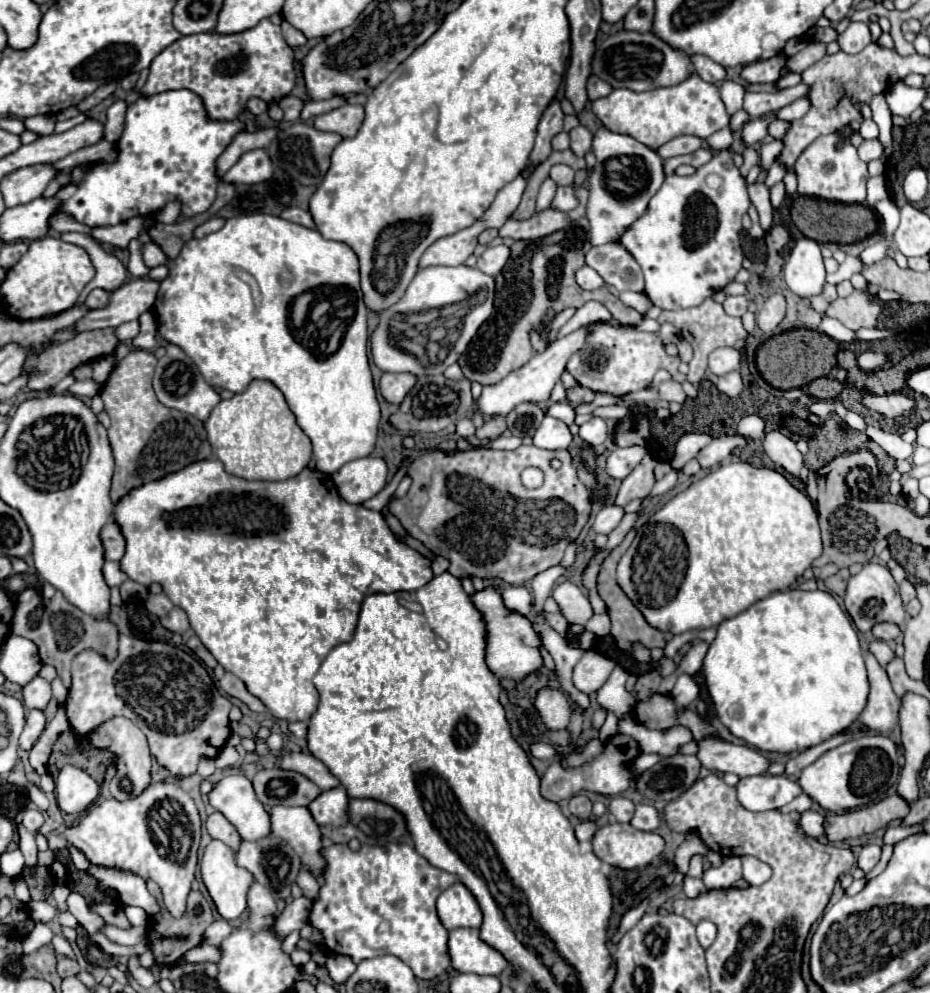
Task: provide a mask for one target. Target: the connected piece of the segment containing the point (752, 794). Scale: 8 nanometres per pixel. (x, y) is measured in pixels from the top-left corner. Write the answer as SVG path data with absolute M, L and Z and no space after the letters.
M772 774L740 778L734 788L740 804L752 812L782 808L784 804L792 802L796 796L802 794L798 782L786 776L772 776Z

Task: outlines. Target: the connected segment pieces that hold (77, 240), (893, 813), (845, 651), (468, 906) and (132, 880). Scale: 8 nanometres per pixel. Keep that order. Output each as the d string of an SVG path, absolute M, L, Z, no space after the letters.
M66 232L66 234L62 234L62 240L82 246L90 254L90 260L92 260L92 264L96 268L96 276L92 278L90 284L86 285L74 307L83 305L86 296L94 288L102 288L106 292L114 292L116 288L120 288L124 284L124 280L128 276L124 264L116 256L112 256L110 252L100 248L90 236L84 236L84 234L78 234L78 232Z
M892 794L868 808L850 810L844 814L828 814L824 828L830 842L850 840L886 828L890 822L902 820L908 812L910 804L902 796Z
M780 590L780 592L772 592L766 598L754 602L748 610L740 612L734 618L724 620L718 630L716 630L716 638L710 642L708 652L702 660L702 672L704 672L704 680L706 680L706 688L710 692L710 698L714 702L716 708L716 716L720 718L720 722L738 738L746 740L748 744L756 746L758 750L770 750L770 752L798 752L798 750L806 750L812 748L832 736L836 736L838 732L842 732L844 728L852 726L860 712L866 706L868 700L868 676L866 676L866 666L864 666L864 654L858 642L858 634L850 622L850 618L846 616L846 612L840 608L840 604L822 590L814 590L814 592L804 592L804 590Z
M456 882L454 886L440 894L438 916L448 930L482 926L482 910L474 894L462 882Z
M90 866L88 874L98 880L100 888L114 888L124 904L134 904L144 908L150 918L156 916L158 904L150 896L146 882L140 876L116 868L104 868L104 866Z

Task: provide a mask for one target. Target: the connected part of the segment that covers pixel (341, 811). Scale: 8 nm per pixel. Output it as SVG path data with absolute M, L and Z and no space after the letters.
M342 786L322 792L308 808L314 816L314 820L330 826L344 826L348 822L348 794Z

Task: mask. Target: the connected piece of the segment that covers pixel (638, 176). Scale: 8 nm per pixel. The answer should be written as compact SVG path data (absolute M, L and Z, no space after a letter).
M604 126L594 134L592 154L596 156L596 164L588 176L590 196L586 218L590 222L592 246L600 246L606 242L618 242L622 230L646 212L650 198L660 190L666 176L662 170L662 158L652 148L628 134L618 134Z

